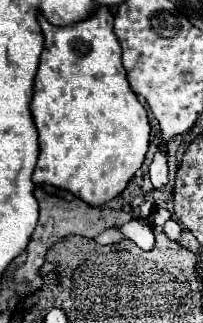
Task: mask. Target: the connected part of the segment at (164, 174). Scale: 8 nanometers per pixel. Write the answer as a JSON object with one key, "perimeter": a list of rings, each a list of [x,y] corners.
{"perimeter":[[[158,150],[152,164],[150,164],[150,182],[154,190],[160,190],[168,182],[168,166],[166,166],[166,152]]]}

